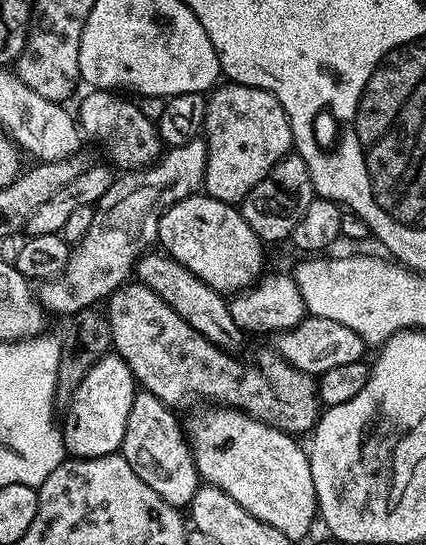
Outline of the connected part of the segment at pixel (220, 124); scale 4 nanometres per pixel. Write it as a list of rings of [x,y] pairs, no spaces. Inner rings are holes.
[[[233,82],[223,83],[209,93],[206,101],[205,195],[237,205],[256,182],[260,182],[292,148],[294,135],[284,106],[272,92]]]

